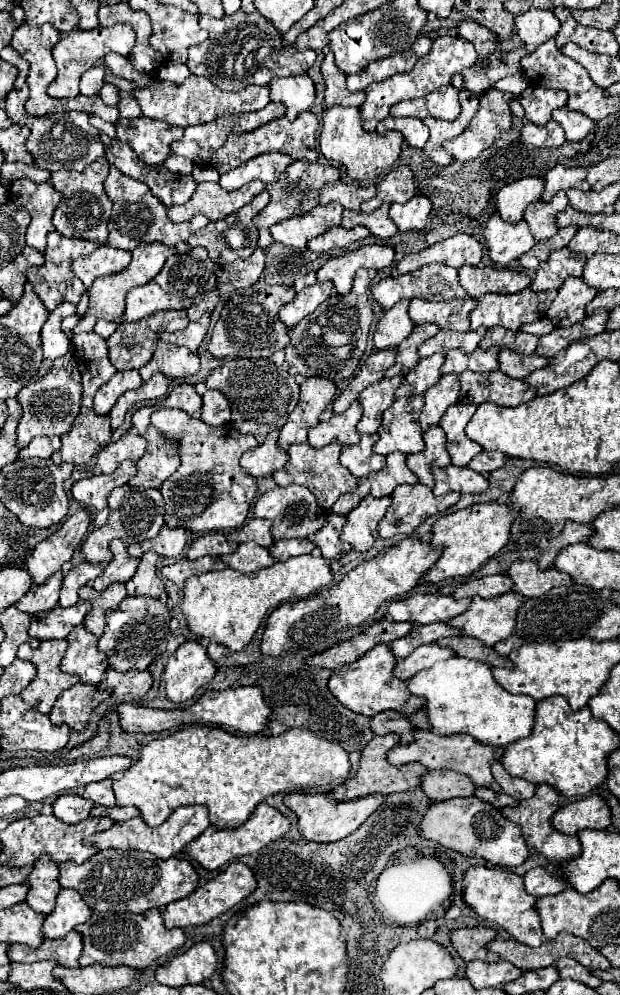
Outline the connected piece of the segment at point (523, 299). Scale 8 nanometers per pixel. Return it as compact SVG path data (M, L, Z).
M526 288L518 294L484 294L478 298L478 306L470 312L470 330L480 326L502 326L516 332L522 324L546 316L546 310L550 308L556 294L556 290L534 292L532 288Z

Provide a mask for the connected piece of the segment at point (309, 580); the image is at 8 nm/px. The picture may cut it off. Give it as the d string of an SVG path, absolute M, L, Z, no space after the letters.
M306 554L290 558L286 562L276 562L274 566L258 570L254 574L240 574L230 568L206 572L190 576L186 580L182 614L186 618L188 630L194 636L224 644L230 650L242 650L260 628L264 614L284 602L308 598L312 596L312 592L318 592L330 582L330 562L320 554Z

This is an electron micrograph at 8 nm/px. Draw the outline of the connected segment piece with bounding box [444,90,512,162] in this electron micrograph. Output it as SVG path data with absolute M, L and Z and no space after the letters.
M488 90L480 96L478 114L472 118L468 128L454 140L444 142L444 148L454 156L454 160L474 160L482 150L494 144L502 130L512 126L512 114L508 108L512 94Z

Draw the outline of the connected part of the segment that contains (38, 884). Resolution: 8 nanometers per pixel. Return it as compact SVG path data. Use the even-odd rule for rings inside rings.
M40 856L40 860L36 862L28 884L30 884L30 892L28 892L28 906L36 912L48 914L52 912L52 908L56 908L56 896L60 892L60 882L58 882L60 870L58 864L48 856Z

